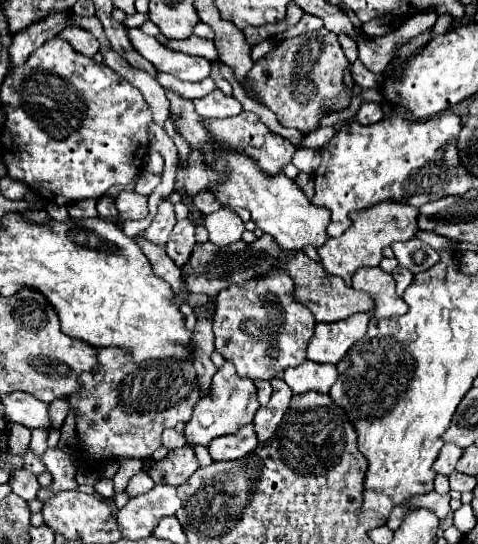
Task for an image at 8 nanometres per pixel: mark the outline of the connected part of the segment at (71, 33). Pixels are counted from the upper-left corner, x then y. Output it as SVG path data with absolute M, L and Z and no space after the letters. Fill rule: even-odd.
M65 27L65 31L61 31L61 37L65 41L71 43L71 47L87 57L93 57L97 51L99 51L99 43L97 39L87 31L87 29L81 29L81 27Z

